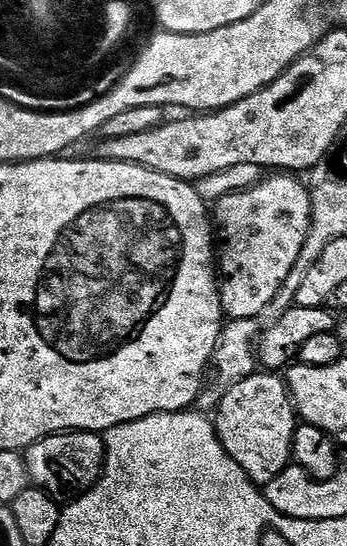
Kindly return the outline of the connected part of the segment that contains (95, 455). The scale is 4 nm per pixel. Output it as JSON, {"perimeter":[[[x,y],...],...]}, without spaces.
{"perimeter":[[[59,432],[32,444],[25,452],[30,483],[60,502],[70,502],[88,492],[103,475],[104,458],[103,437],[97,432]]]}

